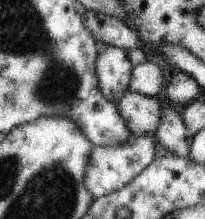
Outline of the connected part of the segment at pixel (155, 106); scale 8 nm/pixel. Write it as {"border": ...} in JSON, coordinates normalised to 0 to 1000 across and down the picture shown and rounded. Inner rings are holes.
{"border":[[[615,402],[561,479],[639,607],[756,616],[780,575],[780,475],[761,443]]]}

